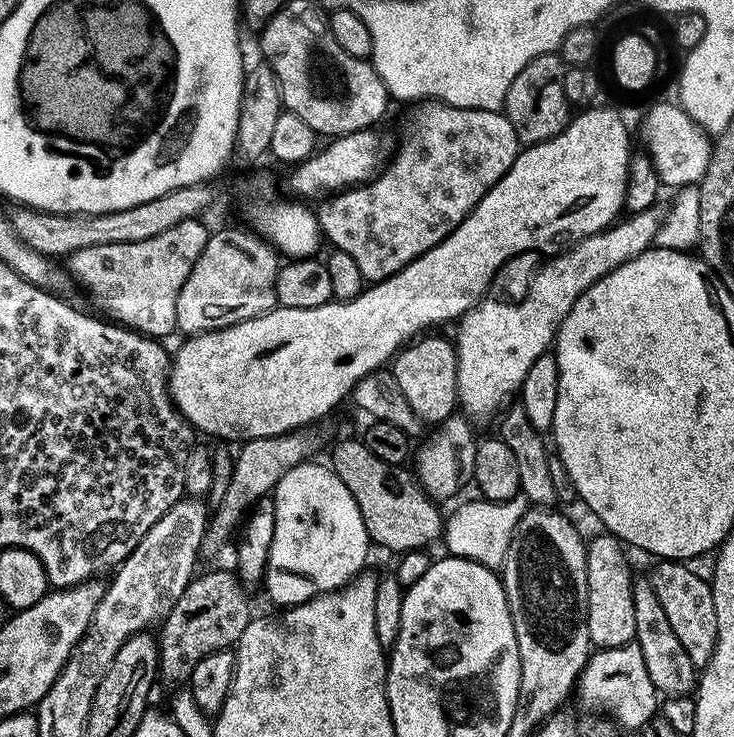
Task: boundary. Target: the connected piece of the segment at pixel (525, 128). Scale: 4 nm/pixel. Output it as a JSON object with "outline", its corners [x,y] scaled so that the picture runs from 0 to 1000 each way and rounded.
{"outline":[[[745,71],[743,76],[728,79],[715,92],[706,95],[706,106],[695,111],[684,151],[695,160],[695,171],[700,171],[700,182],[706,182],[710,197],[744,193],[774,170],[777,134],[767,125],[770,94],[768,83],[757,71]]]}

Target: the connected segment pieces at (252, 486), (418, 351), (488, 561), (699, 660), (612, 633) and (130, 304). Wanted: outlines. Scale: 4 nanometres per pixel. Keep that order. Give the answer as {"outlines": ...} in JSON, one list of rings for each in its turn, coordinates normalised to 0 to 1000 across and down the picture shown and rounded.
{"outlines":[[[[428,578],[403,581],[401,585],[387,586],[384,590],[364,592],[360,596],[334,598],[326,616],[317,626],[315,651],[308,670],[296,680],[290,700],[282,707],[275,746],[279,750],[292,749],[302,742],[323,716],[331,710],[337,695],[373,664],[381,651],[381,642],[390,635],[421,626],[439,605],[436,589]]],[[[583,453],[557,465],[540,479],[531,494],[534,512],[540,514],[548,540],[574,573],[595,578],[623,558],[621,545],[621,474],[599,456]]],[[[713,672],[687,680],[635,681],[627,685],[605,708],[605,734],[612,753],[649,761],[665,771],[680,772],[692,749],[693,735],[703,722],[704,711],[719,693]]],[[[902,760],[890,779],[886,796],[892,803],[907,837],[913,843],[921,866],[926,868],[931,882],[937,885],[940,898],[950,909],[958,909],[971,891],[975,879],[978,844],[974,832],[973,811],[969,791],[959,783],[954,784],[948,777],[935,771],[933,764],[918,760]]],[[[820,722],[809,729],[798,741],[800,746],[800,792],[801,834],[798,845],[807,872],[820,871],[820,879],[839,879],[839,871],[862,872],[865,864],[864,822],[860,769],[853,749],[838,726]]],[[[271,297],[251,299],[243,307],[226,309],[211,319],[199,322],[188,328],[176,331],[129,331],[114,336],[110,342],[101,342],[91,349],[91,368],[120,395],[120,402],[149,429],[149,436],[159,434],[159,441],[189,452],[203,459],[219,459],[241,449],[240,406],[248,383],[259,372],[259,366],[274,336],[281,334],[286,315],[272,305]]]]}

